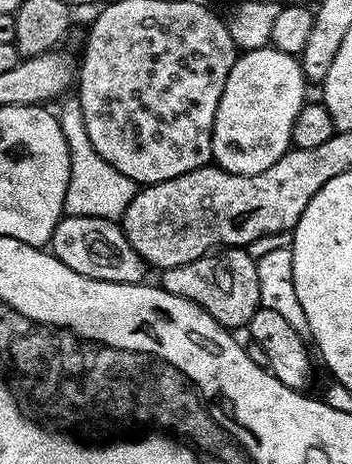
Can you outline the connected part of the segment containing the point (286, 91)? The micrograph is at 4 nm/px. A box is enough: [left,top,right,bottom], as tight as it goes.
[212,46,308,174]

